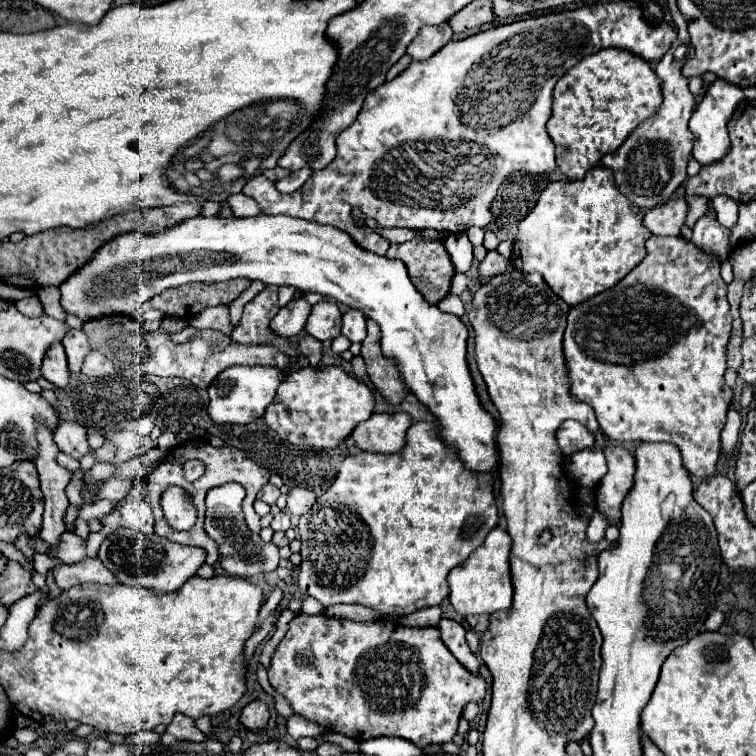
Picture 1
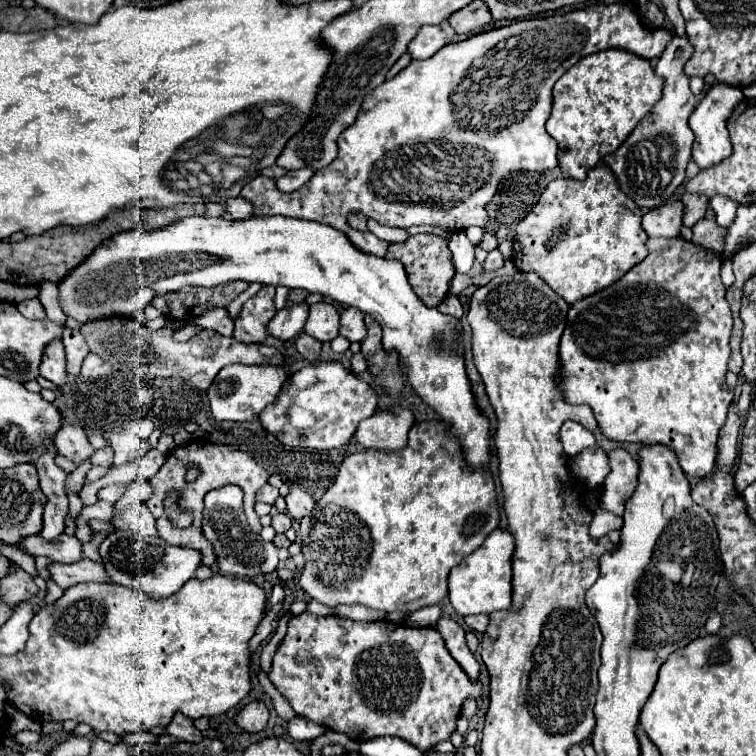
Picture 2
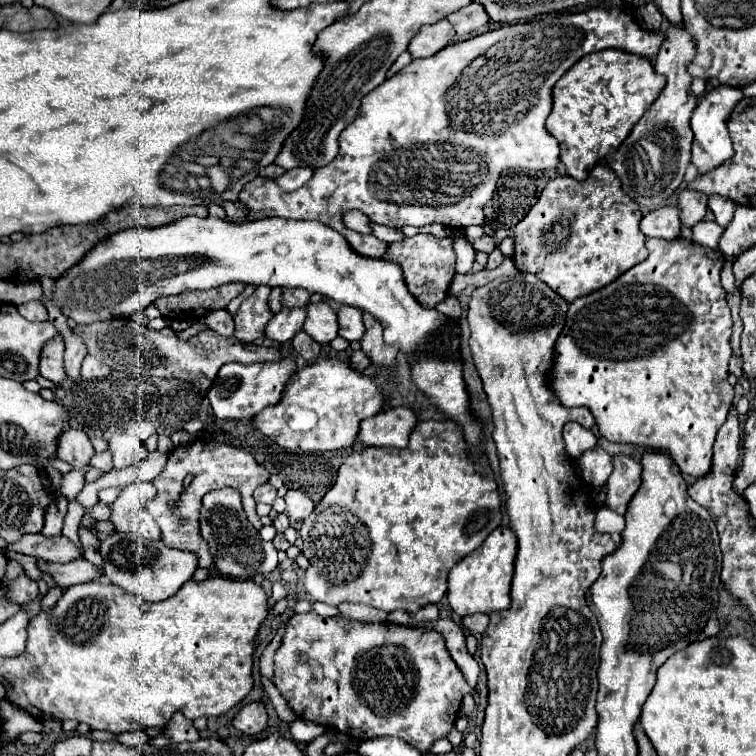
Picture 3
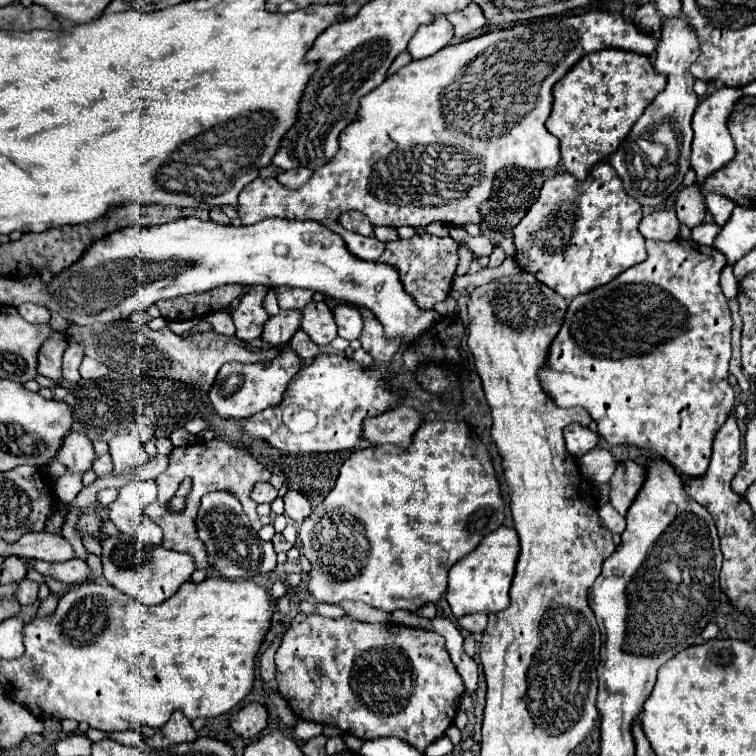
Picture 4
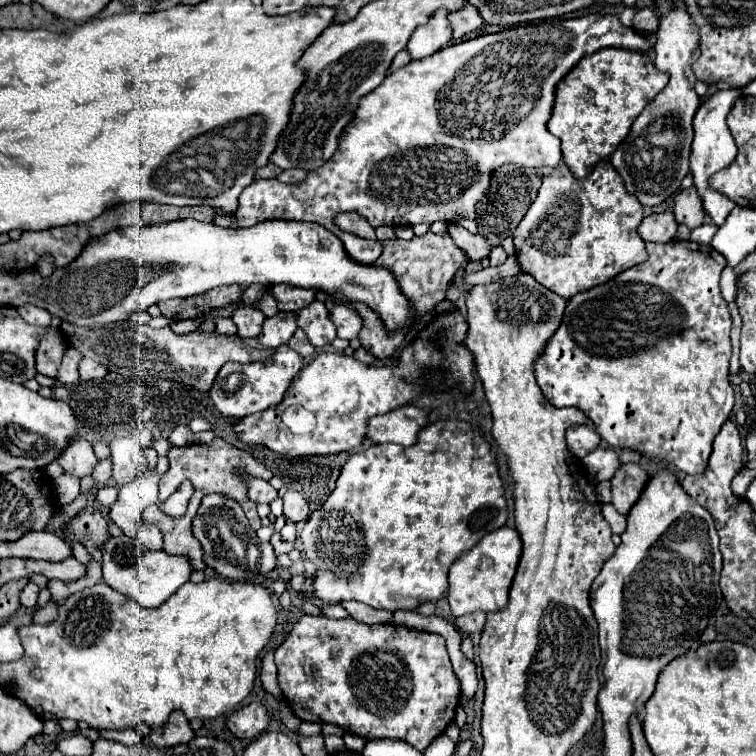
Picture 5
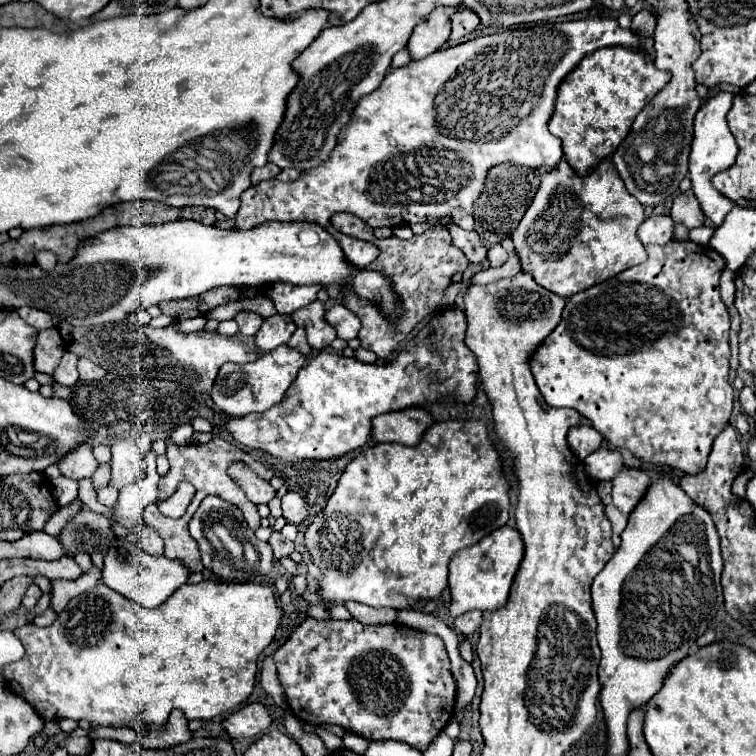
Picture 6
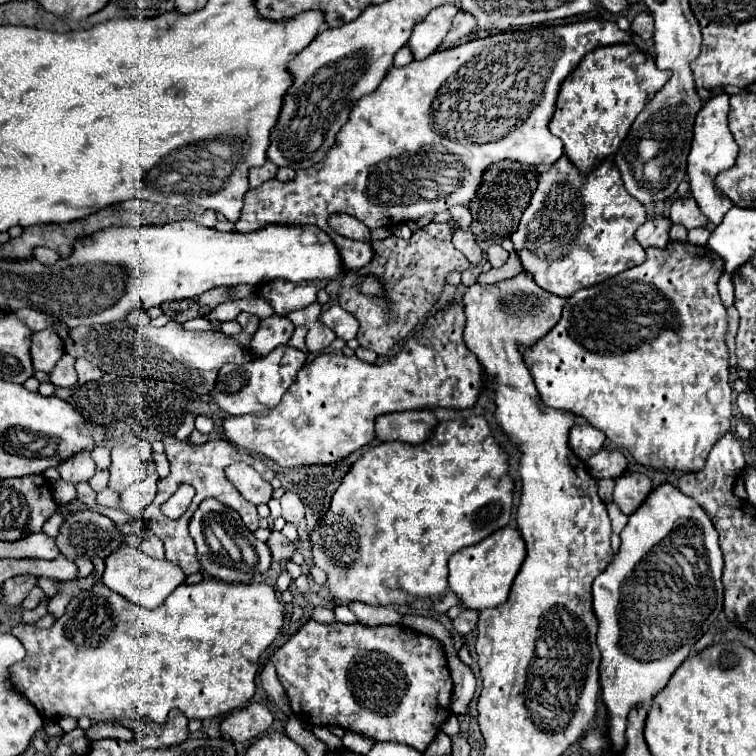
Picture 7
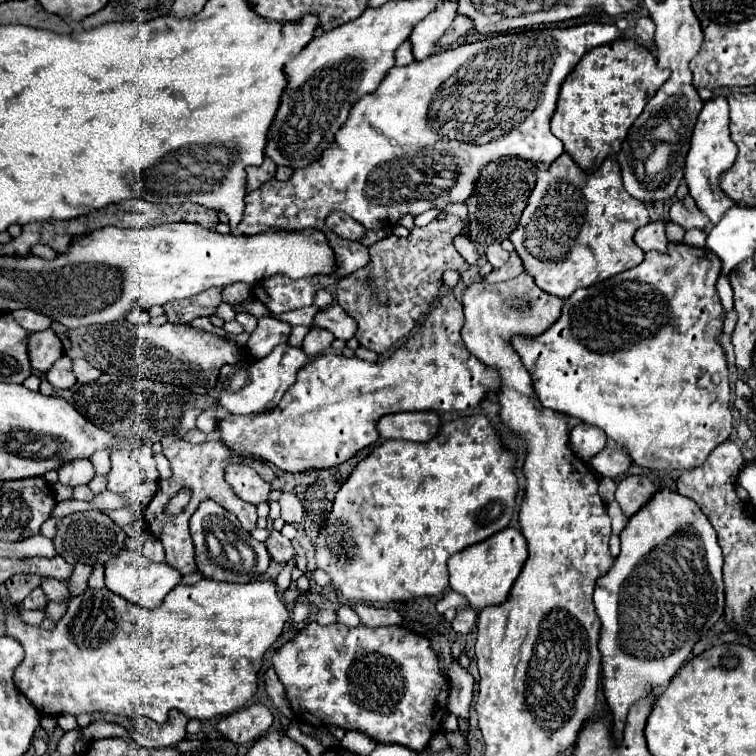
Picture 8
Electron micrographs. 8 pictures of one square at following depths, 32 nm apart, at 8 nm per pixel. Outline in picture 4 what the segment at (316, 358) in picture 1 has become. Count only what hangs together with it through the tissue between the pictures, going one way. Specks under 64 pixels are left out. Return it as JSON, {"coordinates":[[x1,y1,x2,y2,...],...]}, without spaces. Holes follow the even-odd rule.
{"coordinates":[[298,330,296,336,292,336,290,348,303,360,312,360,320,353,320,348,308,338,304,330]]}

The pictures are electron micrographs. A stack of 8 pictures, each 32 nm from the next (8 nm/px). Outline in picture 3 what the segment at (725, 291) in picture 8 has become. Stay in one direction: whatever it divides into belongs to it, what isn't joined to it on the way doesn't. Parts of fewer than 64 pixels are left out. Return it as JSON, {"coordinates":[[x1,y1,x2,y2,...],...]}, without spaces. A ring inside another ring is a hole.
{"coordinates":[[726,260,722,266,722,286,726,292,734,290,734,274,732,274,732,262]]}

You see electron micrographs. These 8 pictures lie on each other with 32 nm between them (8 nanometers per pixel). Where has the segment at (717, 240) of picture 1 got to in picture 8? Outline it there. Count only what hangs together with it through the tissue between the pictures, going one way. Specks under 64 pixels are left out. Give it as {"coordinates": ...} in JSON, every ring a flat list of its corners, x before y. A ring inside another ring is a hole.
{"coordinates":[[694,228,694,230,688,230,686,232,686,236,684,236,684,242,686,244,692,244,692,246,704,246,706,244,706,232,704,230,698,230,698,228]]}

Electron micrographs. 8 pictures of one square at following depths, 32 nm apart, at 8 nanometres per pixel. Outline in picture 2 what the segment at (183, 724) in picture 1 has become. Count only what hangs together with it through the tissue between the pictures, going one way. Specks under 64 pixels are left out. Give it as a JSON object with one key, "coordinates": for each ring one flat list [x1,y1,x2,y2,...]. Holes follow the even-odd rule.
{"coordinates":[[176,714,172,722,166,726,164,734,158,738,158,744,174,744,174,742,202,742,204,734,194,726,190,718,184,714]]}

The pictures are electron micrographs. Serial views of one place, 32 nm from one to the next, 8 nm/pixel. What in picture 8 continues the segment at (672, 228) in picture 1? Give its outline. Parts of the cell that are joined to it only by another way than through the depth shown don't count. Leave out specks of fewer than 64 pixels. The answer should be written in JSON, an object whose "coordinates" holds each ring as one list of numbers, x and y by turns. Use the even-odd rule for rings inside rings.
{"coordinates":[[658,220,658,222,648,222,646,226,642,226,636,234,634,234,636,244,648,252,648,250,658,250,658,252,666,252,668,246,668,238,666,238,666,222]]}

